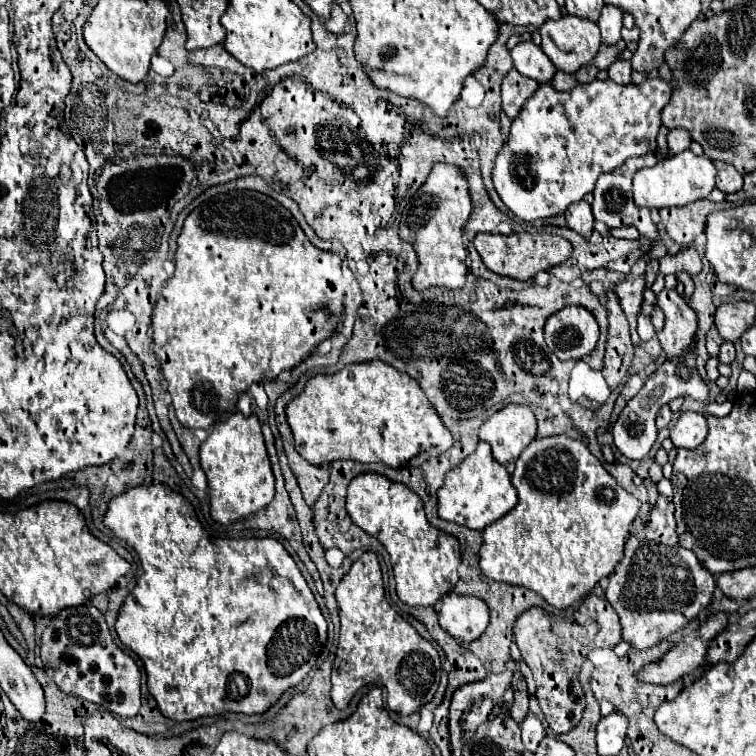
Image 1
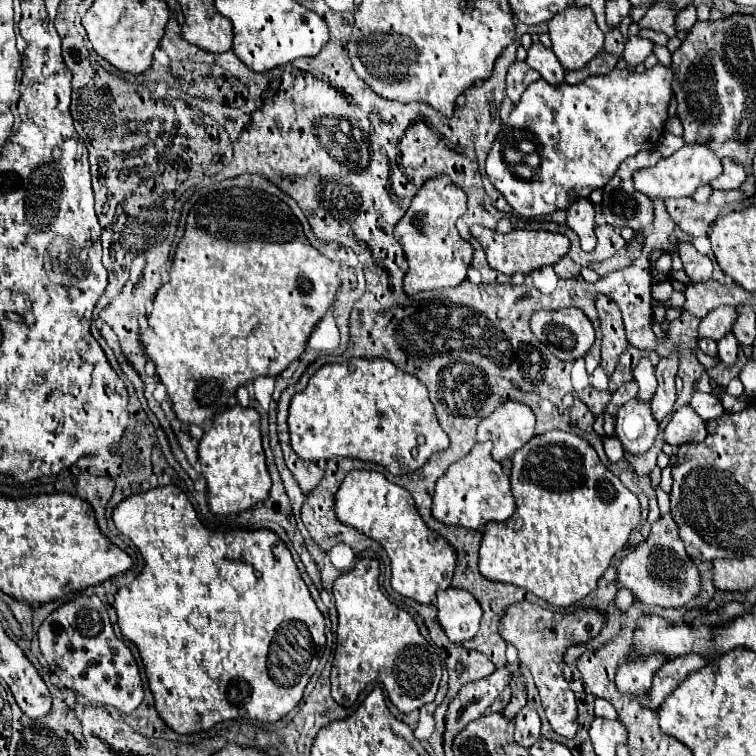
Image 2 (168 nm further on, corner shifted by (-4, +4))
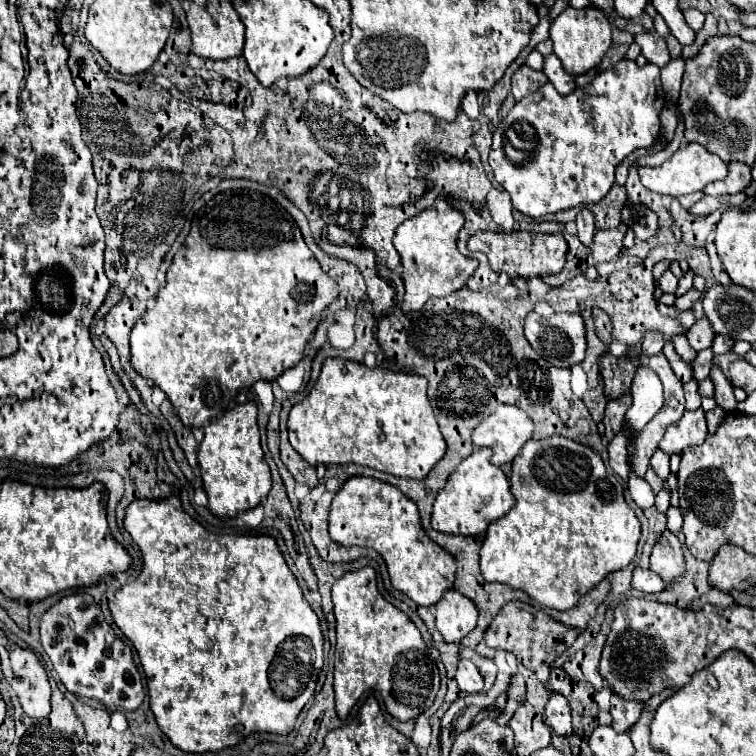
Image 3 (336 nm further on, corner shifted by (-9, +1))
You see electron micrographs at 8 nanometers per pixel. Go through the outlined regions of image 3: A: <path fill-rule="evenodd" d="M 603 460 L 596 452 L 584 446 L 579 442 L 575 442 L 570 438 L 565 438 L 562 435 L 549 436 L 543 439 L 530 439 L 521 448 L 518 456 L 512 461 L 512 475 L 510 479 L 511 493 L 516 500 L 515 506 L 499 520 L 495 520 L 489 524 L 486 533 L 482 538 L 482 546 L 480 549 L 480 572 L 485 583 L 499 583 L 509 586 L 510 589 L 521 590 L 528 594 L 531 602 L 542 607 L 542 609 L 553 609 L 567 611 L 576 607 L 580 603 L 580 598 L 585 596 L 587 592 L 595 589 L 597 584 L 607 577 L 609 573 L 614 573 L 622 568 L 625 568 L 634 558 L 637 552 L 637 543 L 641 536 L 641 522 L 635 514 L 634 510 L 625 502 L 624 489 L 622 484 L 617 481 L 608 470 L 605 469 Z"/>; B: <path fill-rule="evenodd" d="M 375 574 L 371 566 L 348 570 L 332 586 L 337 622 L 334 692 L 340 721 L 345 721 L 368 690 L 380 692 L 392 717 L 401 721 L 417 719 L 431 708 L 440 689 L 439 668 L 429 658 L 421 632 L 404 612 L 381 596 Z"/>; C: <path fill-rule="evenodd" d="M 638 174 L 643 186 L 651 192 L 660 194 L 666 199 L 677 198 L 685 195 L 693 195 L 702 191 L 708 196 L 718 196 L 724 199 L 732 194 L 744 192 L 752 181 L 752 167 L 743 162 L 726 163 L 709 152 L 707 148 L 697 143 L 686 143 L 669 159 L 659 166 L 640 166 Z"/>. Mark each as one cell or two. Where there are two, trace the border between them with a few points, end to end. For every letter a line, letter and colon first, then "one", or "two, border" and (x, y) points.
A: one
B: one
C: two, border (728, 163), (726, 175), (722, 179), (712, 181), (701, 190)

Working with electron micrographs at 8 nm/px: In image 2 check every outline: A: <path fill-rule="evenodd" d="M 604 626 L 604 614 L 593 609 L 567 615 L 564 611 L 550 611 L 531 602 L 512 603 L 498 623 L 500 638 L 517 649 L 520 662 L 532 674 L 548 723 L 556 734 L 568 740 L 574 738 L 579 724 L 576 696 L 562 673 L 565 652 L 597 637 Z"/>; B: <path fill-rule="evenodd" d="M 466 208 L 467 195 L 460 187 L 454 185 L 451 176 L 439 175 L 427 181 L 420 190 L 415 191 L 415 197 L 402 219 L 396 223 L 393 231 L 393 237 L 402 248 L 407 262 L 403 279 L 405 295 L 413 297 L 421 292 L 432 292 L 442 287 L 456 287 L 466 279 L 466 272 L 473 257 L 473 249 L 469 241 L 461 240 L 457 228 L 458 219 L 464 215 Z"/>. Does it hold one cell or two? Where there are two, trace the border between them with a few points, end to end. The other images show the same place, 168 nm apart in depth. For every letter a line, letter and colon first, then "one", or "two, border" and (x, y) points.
A: one
B: one

